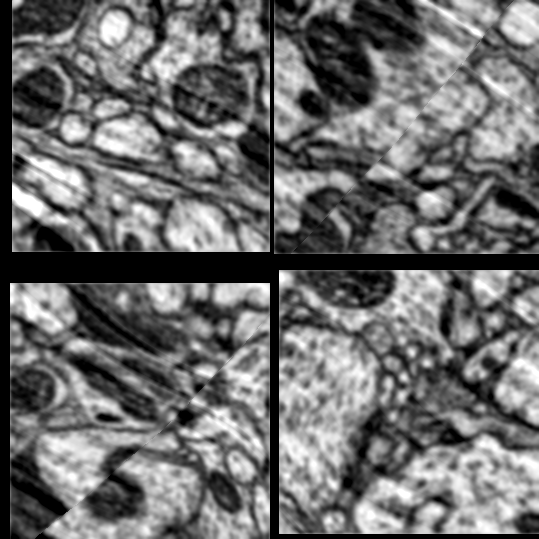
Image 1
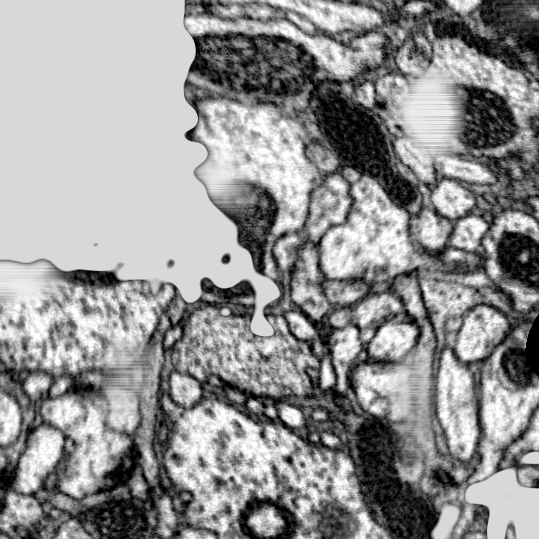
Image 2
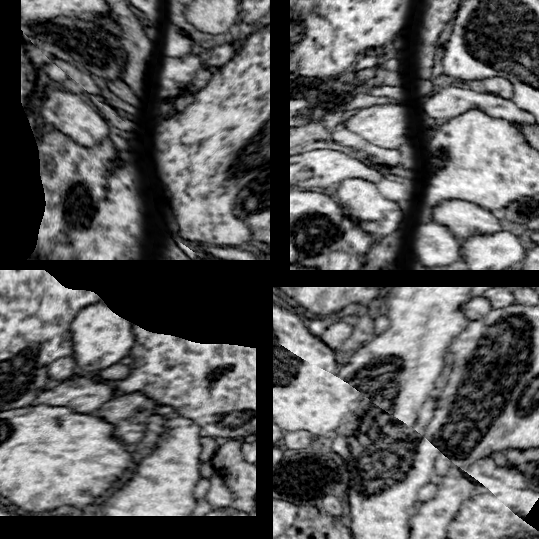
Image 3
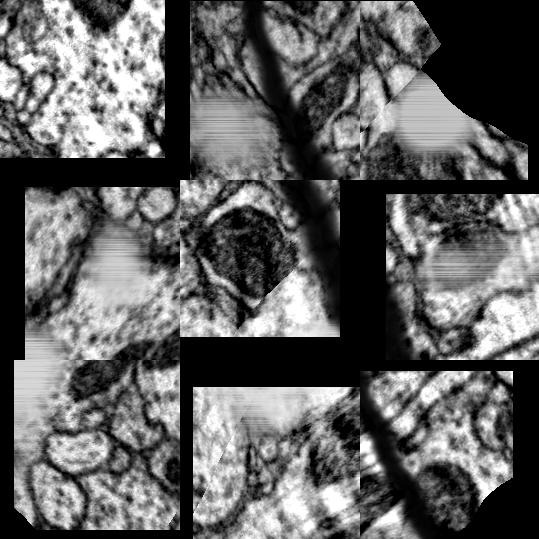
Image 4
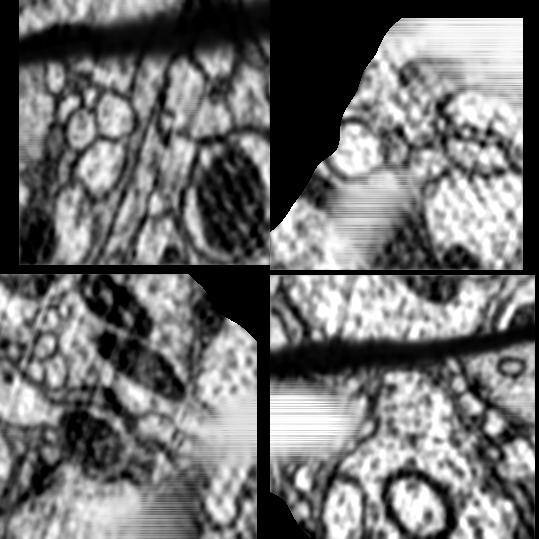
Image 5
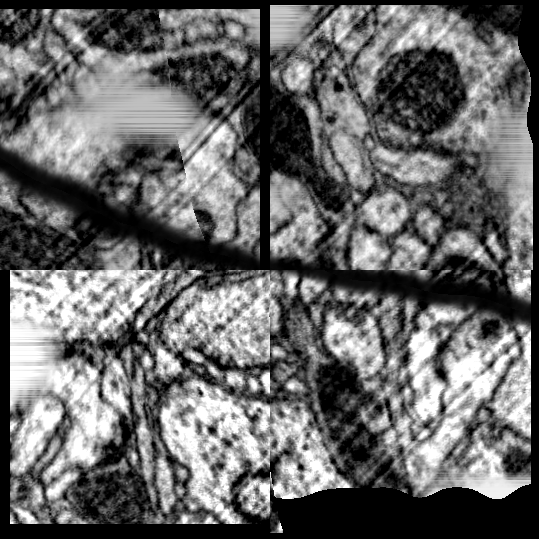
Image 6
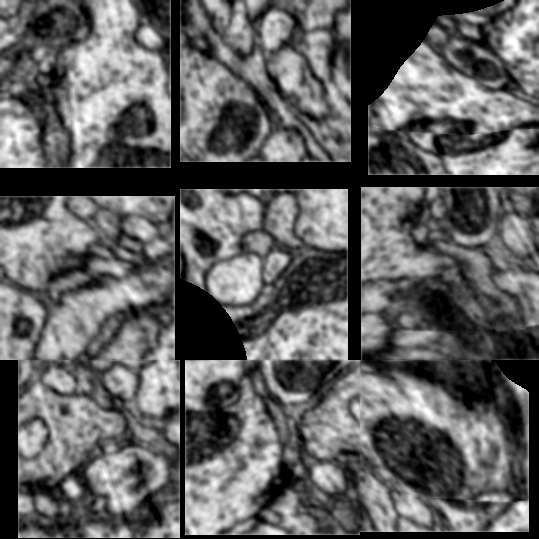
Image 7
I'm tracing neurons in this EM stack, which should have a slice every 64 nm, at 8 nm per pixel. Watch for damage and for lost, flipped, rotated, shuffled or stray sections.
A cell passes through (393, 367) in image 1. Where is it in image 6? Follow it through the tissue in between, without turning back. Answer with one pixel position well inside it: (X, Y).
(67, 66)

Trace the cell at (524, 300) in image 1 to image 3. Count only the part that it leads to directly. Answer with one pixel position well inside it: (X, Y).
(83, 394)

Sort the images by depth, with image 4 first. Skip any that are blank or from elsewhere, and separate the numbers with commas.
4, 3, 2, 6, 5, 7, 1

